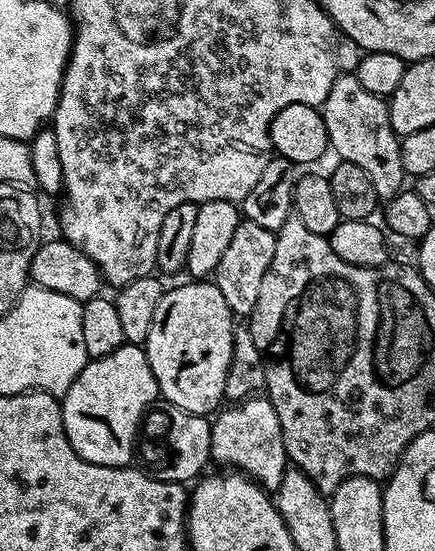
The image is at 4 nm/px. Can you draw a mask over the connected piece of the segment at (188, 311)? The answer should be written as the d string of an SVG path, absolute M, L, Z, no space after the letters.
M214 281L187 282L191 283L183 283L172 291L171 288L164 290L161 301L157 301L157 313L153 313L153 325L149 325L145 350L160 396L189 413L210 416L220 410L225 399L225 377L233 357L237 319L229 305L225 305L225 297L221 297L221 289L217 289Z

